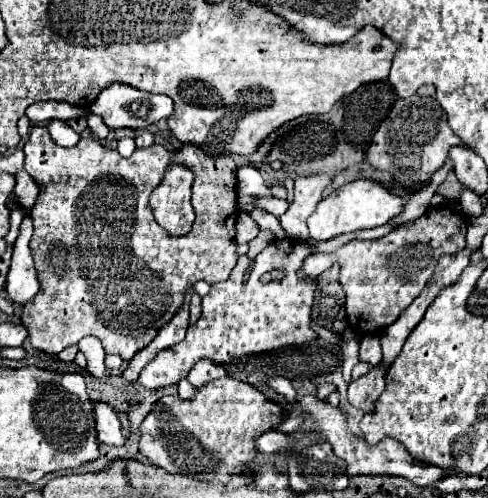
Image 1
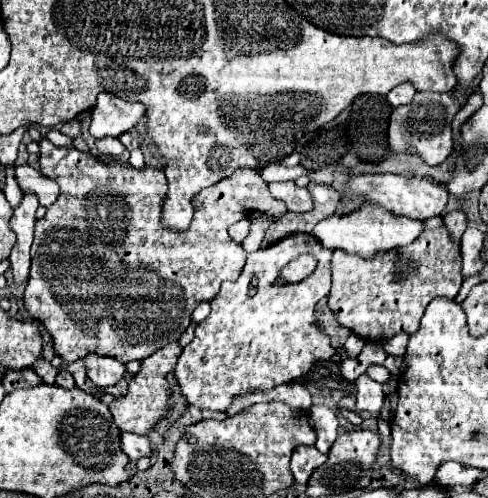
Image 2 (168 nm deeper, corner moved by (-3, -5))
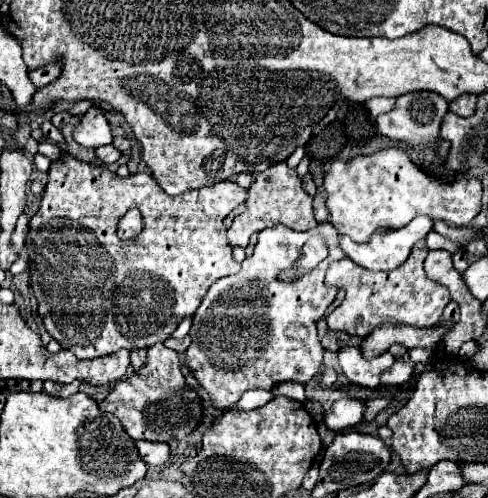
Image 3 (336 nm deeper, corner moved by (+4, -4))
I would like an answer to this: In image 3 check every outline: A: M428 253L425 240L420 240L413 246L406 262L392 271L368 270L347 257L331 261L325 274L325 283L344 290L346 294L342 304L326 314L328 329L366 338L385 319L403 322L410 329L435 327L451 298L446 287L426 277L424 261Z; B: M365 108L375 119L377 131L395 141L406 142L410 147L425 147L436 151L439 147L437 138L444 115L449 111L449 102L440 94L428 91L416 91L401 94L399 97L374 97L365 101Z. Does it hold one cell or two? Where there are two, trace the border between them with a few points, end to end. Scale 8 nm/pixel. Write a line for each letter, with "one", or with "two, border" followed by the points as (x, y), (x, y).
A: one
B: two, border (396, 97), (393, 106), (389, 110), (382, 112), (375, 119)

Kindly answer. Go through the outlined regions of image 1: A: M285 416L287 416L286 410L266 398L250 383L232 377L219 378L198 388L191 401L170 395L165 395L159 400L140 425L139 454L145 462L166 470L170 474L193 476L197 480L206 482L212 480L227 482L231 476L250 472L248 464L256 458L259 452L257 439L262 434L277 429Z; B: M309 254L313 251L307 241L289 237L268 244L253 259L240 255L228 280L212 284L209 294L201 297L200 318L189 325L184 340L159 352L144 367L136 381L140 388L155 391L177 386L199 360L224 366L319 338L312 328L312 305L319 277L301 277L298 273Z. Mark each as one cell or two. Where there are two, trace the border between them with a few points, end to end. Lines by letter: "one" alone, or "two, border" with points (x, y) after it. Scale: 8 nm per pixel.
A: one
B: one

